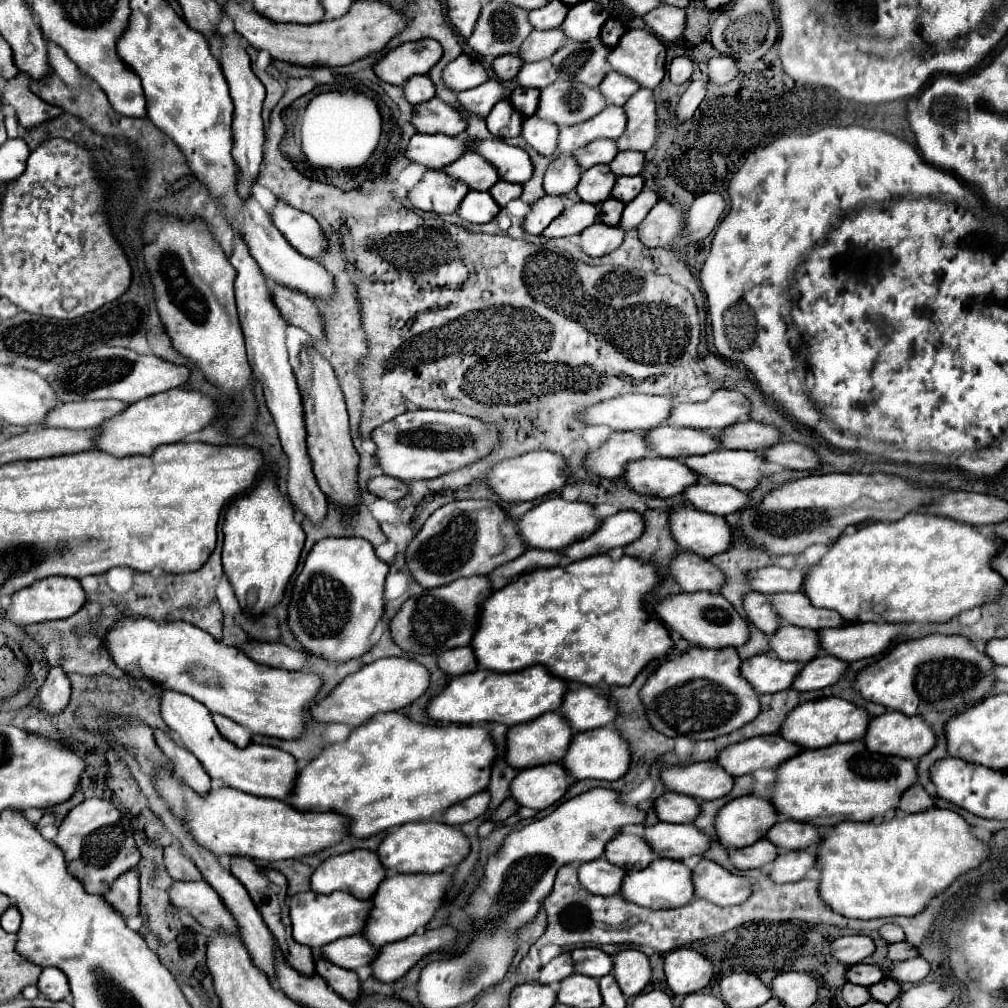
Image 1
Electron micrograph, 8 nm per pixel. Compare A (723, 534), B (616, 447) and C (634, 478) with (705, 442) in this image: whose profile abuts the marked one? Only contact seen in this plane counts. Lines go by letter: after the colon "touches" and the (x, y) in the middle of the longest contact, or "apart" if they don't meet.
A: apart
B: touches (649, 442)
C: touches (665, 457)

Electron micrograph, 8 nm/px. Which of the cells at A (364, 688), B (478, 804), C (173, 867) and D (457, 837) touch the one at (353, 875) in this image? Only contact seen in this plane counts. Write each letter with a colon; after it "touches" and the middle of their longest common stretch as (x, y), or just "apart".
A: apart
B: apart
C: apart
D: touches (381, 862)

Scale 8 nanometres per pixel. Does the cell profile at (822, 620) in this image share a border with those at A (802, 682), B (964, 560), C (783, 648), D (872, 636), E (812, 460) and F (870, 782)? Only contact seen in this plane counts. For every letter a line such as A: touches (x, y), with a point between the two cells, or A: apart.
A: apart
B: touches (823, 607)
C: touches (800, 626)
D: touches (831, 627)
E: apart
F: apart

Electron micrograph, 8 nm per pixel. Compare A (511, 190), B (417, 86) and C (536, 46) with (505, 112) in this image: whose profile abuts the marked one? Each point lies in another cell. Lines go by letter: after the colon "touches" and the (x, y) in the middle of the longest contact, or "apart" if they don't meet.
A: apart
B: apart
C: apart

